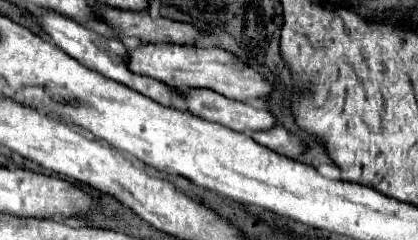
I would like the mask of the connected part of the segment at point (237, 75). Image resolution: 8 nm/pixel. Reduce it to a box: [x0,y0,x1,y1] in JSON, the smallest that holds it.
[127,43,271,99]

